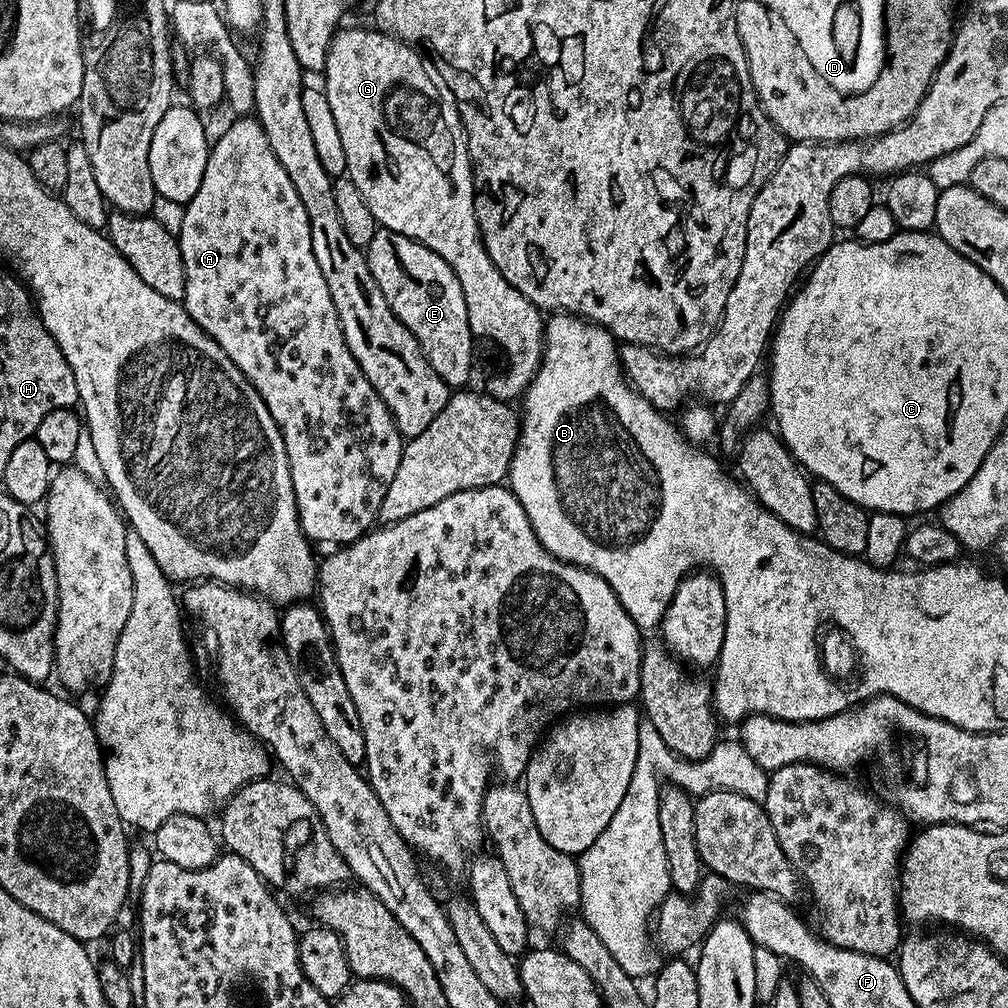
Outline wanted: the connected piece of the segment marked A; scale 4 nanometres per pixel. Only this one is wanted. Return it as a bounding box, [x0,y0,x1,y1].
[178,114,405,546]

